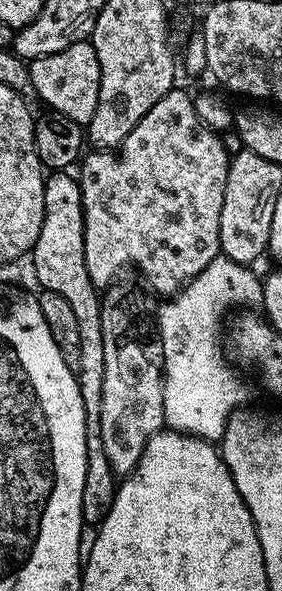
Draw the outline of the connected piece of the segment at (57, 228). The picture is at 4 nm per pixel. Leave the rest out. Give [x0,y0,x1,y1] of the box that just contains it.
[29,170,117,526]

